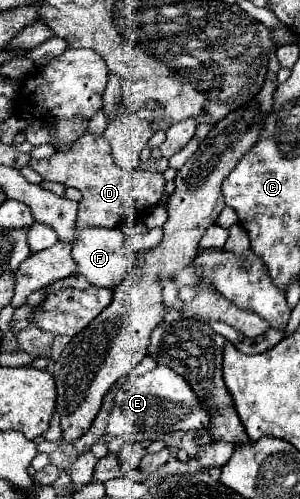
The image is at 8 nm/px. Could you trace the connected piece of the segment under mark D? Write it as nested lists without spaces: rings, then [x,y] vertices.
[[[86,133],[82,135],[70,151],[56,153],[50,159],[32,159],[30,167],[42,175],[43,180],[68,187],[76,187],[82,193],[80,209],[78,209],[76,226],[82,228],[94,227],[118,227],[124,215],[130,215],[134,211],[144,211],[152,205],[156,205],[164,191],[164,175],[158,171],[124,171],[114,165],[110,143],[106,139]]]

